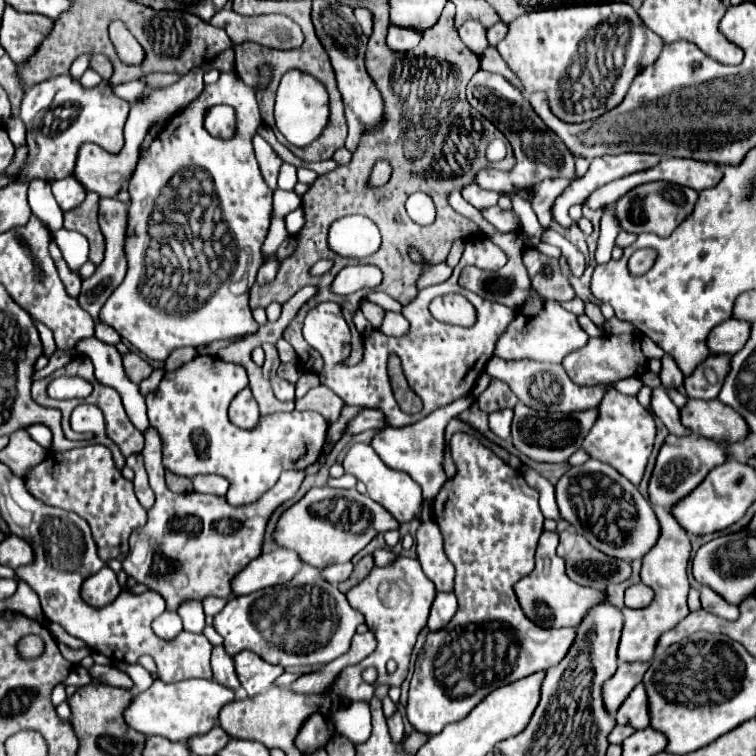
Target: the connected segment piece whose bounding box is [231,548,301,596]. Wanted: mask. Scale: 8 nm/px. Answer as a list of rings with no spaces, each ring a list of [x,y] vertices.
[[[277,548],[269,554],[261,554],[235,576],[235,580],[231,582],[233,594],[241,596],[269,586],[285,584],[297,574],[299,568],[301,568],[299,554],[287,548]]]

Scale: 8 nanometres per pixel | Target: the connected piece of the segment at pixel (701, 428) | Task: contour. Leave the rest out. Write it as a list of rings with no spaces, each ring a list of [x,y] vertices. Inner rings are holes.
[[[687,400],[679,416],[685,428],[717,442],[733,444],[749,432],[745,420],[719,400]]]

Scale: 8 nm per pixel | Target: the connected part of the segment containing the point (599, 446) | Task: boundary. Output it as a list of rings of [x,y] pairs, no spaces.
[[[609,390],[599,404],[599,418],[593,424],[591,432],[587,434],[583,448],[591,458],[611,464],[619,474],[623,474],[629,482],[633,482],[637,486],[643,476],[647,458],[651,454],[653,440],[655,440],[653,414],[649,410],[645,410],[637,402],[637,398],[629,398],[615,390]]]

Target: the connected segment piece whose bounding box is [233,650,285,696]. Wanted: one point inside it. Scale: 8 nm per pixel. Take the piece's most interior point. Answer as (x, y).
(256, 675)

